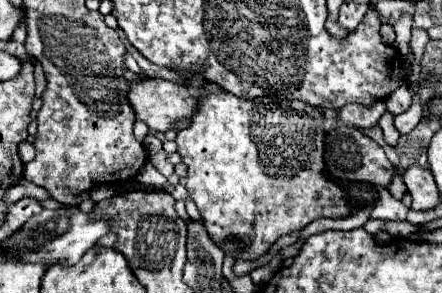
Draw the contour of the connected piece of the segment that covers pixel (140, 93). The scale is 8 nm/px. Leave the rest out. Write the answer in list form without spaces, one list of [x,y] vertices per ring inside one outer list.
[[[144,79],[142,83],[132,83],[128,93],[130,105],[136,111],[136,117],[148,123],[154,131],[168,131],[168,129],[184,129],[192,123],[192,115],[198,111],[198,97],[190,95],[184,85],[164,81],[164,79]]]

